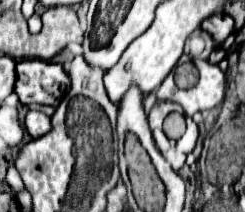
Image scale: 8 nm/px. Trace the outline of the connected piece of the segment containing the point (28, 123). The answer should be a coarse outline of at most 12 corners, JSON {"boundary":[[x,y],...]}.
{"boundary":[[28,111],[24,127],[34,139],[52,131],[52,119]]}

